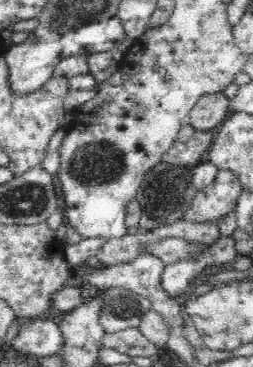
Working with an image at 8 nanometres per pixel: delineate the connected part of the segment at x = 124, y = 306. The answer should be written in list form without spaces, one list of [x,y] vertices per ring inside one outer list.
[[[106,288],[96,298],[100,303],[98,318],[106,333],[138,327],[144,314],[151,309],[148,298],[128,288]]]

